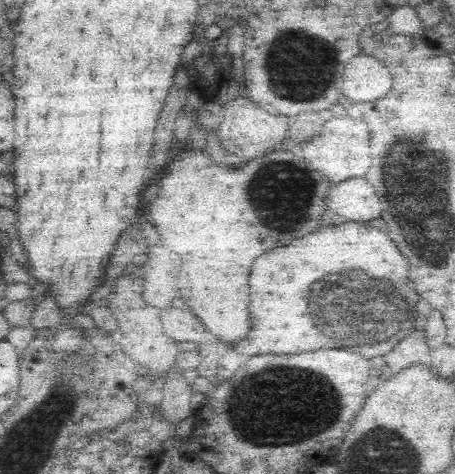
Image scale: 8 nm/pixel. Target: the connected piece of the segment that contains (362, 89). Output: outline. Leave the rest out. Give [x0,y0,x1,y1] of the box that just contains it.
[344,54,393,102]

